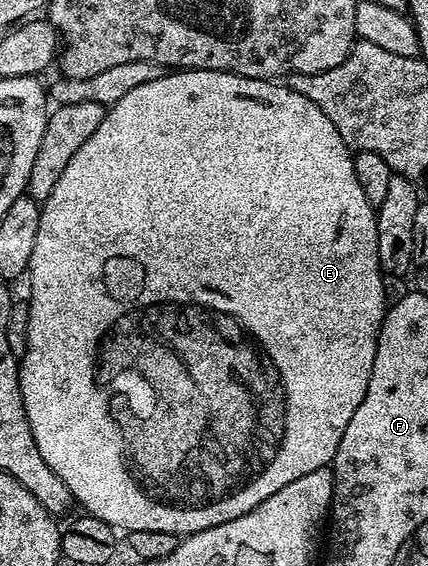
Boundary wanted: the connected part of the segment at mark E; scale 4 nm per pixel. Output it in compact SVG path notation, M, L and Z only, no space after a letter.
M175 69L160 80L152 80L152 84L140 84L140 88L132 88L132 92L114 106L109 107L100 120L100 128L80 144L76 156L68 160L68 168L60 172L60 180L56 180L56 188L52 188L52 196L41 203L40 229L36 232L36 245L32 248L32 260L28 271L30 278L30 311L26 314L26 351L20 359L18 367L18 383L24 400L24 412L28 416L28 424L32 428L32 436L36 440L36 448L40 456L44 456L44 464L52 468L64 484L68 484L70 494L75 503L87 515L98 517L122 532L131 530L147 530L148 532L168 532L185 536L195 534L204 528L212 528L216 524L224 524L228 520L236 520L256 504L268 500L272 492L280 492L284 484L292 484L292 480L300 480L300 476L308 476L308 472L316 472L316 468L330 466L336 456L336 448L340 448L340 436L344 436L344 428L348 420L352 420L352 412L360 408L360 400L368 392L368 380L372 376L372 364L378 347L378 330L382 327L382 315L386 302L386 290L381 286L384 271L378 263L376 248L376 210L364 196L364 188L356 180L354 159L351 151L344 144L340 132L308 100L308 96L300 96L300 92L290 89L289 85L265 78L245 78L239 74L229 74L223 70L184 70Z

